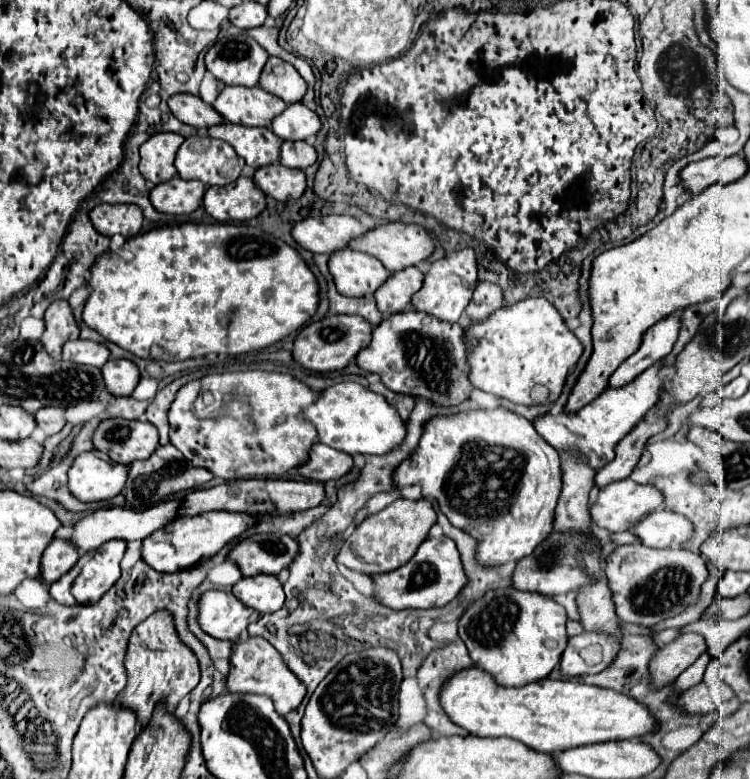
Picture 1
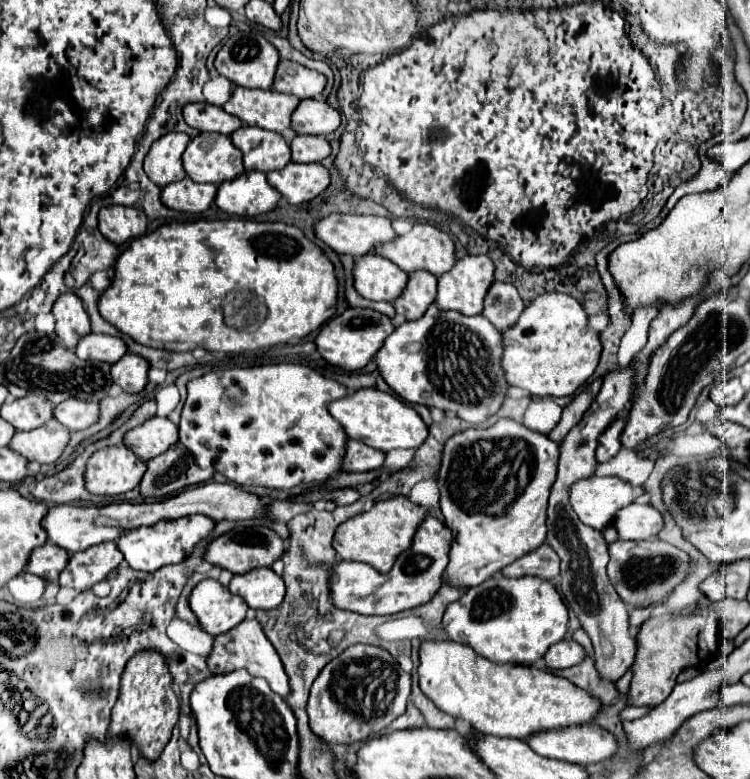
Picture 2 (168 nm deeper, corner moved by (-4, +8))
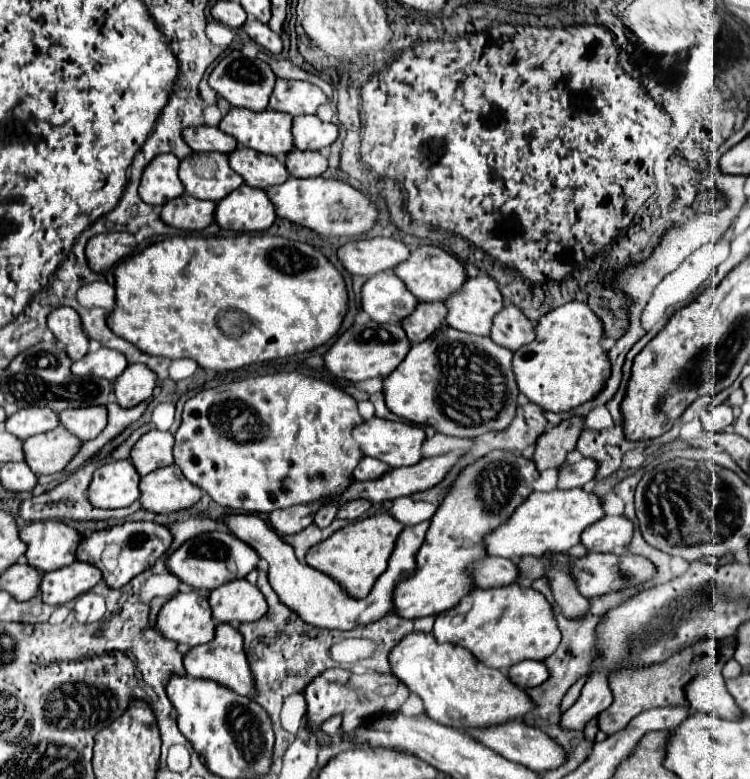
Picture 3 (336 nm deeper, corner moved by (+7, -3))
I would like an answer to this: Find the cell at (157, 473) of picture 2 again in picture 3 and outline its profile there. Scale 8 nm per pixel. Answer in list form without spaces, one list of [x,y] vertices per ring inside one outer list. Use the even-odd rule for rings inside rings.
[[[176,464],[142,476],[140,492],[142,508],[154,514],[172,514],[192,508],[202,496],[202,490],[186,480]]]

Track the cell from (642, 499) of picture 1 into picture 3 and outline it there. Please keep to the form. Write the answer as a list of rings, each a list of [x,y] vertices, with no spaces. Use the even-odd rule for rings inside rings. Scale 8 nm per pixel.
[[[582,488],[532,492],[512,516],[500,524],[500,528],[484,536],[484,548],[488,556],[500,556],[518,560],[522,556],[542,556],[548,552],[566,552],[580,542],[580,534],[604,516],[602,502],[596,494],[584,492]]]

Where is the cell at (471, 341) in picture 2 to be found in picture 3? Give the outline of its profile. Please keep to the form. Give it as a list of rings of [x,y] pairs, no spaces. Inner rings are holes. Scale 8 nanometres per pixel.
[[[444,328],[432,340],[414,344],[404,362],[384,378],[386,406],[396,416],[432,426],[454,438],[476,438],[506,428],[518,408],[518,386],[512,372],[512,352],[490,338]]]

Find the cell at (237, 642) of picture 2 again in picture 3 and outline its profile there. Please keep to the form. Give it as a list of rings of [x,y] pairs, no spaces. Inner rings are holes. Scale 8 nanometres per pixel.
[[[218,624],[212,642],[194,646],[186,652],[186,656],[184,656],[186,674],[190,674],[194,678],[214,680],[214,682],[222,684],[224,688],[240,692],[240,696],[254,696],[254,682],[252,682],[252,674],[250,674],[242,644],[244,644],[244,640],[236,628],[232,628],[230,624]]]

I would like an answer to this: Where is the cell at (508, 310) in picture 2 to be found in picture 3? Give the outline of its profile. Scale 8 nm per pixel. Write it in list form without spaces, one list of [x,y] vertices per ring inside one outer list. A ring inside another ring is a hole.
[[[504,306],[504,312],[496,316],[496,324],[490,336],[496,344],[516,352],[524,344],[530,344],[536,338],[534,324],[524,316],[524,312],[516,306]]]

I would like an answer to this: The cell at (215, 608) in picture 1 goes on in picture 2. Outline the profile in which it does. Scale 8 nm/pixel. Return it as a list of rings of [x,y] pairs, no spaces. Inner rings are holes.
[[[205,579],[193,589],[189,607],[197,615],[201,629],[211,635],[227,633],[239,625],[249,609],[243,597],[233,595],[229,587],[215,579]]]

